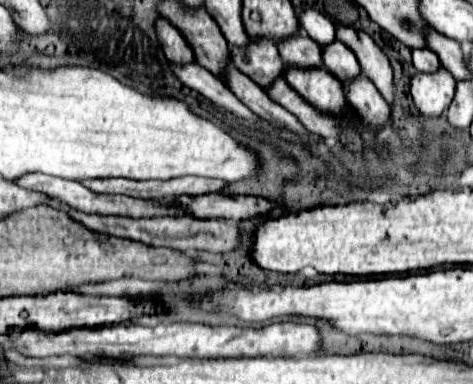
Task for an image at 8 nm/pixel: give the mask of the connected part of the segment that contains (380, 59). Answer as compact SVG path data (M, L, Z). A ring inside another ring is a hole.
M335 25L337 27L337 39L343 41L361 63L361 73L369 77L375 87L381 91L385 101L393 101L393 69L389 65L387 55L377 47L377 43L365 33L357 31L353 27Z

